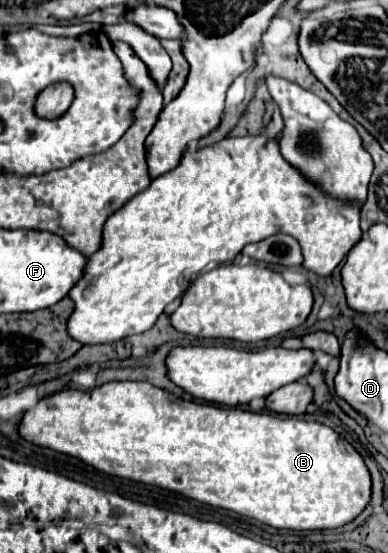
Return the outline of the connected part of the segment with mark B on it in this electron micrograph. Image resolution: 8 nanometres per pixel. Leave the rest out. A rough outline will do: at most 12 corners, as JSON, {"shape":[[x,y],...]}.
{"shape":[[149,382],[61,390],[21,436],[273,528],[371,502],[333,428]]}

